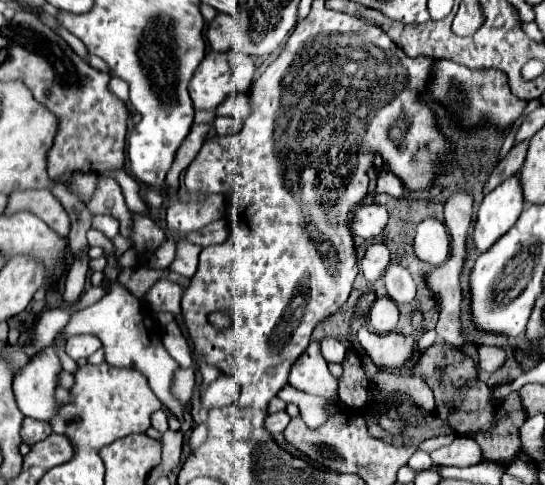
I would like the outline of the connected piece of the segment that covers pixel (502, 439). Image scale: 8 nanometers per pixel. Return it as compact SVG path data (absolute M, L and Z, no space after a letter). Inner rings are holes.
M511 394L505 400L505 408L501 408L501 412L497 416L497 426L485 434L475 434L471 438L477 440L487 462L507 464L515 458L515 454L521 448L519 428L523 426L525 420L527 418L521 408L519 394Z

